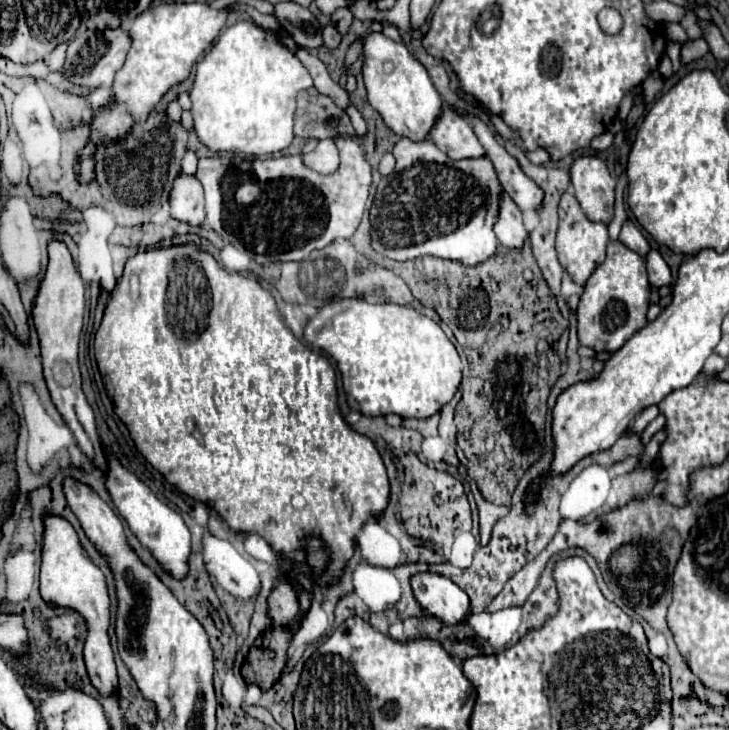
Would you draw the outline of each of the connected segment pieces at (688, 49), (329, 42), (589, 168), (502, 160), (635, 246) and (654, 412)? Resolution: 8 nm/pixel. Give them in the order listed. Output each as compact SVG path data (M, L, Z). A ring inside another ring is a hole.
M688 39L688 41L682 43L682 47L680 47L682 63L696 61L696 59L704 57L706 53L708 53L708 45L704 43L704 39Z
M332 23L324 29L322 37L324 37L324 45L326 45L328 49L336 49L336 47L340 45L340 39L342 39L342 35L336 31L336 27L332 27Z
M580 157L574 161L572 169L570 169L570 177L572 177L572 187L574 187L574 195L580 203L580 207L584 209L586 217L590 221L596 223L604 223L610 225L612 217L614 217L614 187L616 187L616 179L612 179L606 163L598 157Z
M470 117L468 119L474 127L476 137L480 139L482 147L486 149L488 159L494 163L498 175L500 175L500 183L504 187L504 191L514 199L514 203L522 209L522 211L538 211L542 207L544 201L544 191L542 187L538 187L516 163L516 159L512 155L508 155L508 151L494 139L492 131L488 129L488 125L478 119L478 117Z
M626 221L620 231L620 243L624 243L626 247L630 247L632 251L636 251L642 257L646 257L650 251L650 243L644 239L644 235L630 221Z
M652 405L644 411L640 412L640 414L635 418L631 430L634 433L641 434L642 431L646 428L646 426L655 419L660 413L657 405Z

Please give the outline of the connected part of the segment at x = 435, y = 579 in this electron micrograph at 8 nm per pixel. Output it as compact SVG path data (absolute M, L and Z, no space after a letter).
M418 573L412 577L412 589L422 609L446 625L462 623L470 615L468 595L448 577Z

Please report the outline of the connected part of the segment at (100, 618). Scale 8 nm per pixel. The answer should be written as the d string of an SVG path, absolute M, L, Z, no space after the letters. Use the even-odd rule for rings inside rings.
M46 517L44 547L42 547L42 567L40 567L40 593L44 601L70 607L86 617L88 639L84 645L84 661L92 685L102 697L118 695L118 675L114 665L114 655L108 637L110 625L110 597L106 589L106 579L102 571L82 555L82 545L74 527L64 517Z

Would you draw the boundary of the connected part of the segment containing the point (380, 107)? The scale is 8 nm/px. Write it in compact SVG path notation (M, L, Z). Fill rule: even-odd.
M372 33L366 43L364 43L364 67L362 67L362 75L366 81L366 89L368 89L368 101L370 105L382 115L384 123L398 135L398 137L408 137L412 141L424 141L432 127L436 125L440 113L442 113L442 97L436 91L436 87L432 85L432 79L428 75L428 71L418 63L418 59L414 59L410 55L410 51L406 49L404 43L396 43L392 39L388 39L382 33Z

